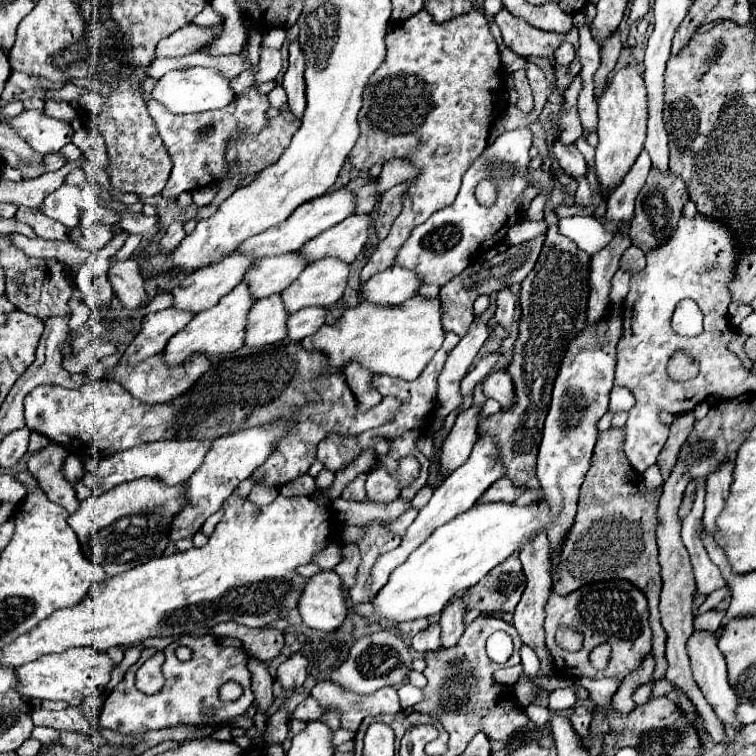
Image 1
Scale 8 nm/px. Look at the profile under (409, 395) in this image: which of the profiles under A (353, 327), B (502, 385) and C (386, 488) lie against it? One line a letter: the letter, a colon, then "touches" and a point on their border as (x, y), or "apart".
A: touches (423, 367)
B: apart
C: touches (381, 466)

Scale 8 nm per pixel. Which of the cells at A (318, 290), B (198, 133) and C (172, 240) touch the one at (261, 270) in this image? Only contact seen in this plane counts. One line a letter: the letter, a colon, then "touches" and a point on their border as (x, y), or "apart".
A: touches (293, 280)
B: apart
C: apart

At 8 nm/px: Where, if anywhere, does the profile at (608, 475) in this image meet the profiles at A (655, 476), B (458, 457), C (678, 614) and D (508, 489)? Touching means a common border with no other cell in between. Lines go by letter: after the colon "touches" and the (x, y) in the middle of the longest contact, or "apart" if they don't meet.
A: touches (647, 485)
B: apart
C: touches (662, 583)
D: apart

